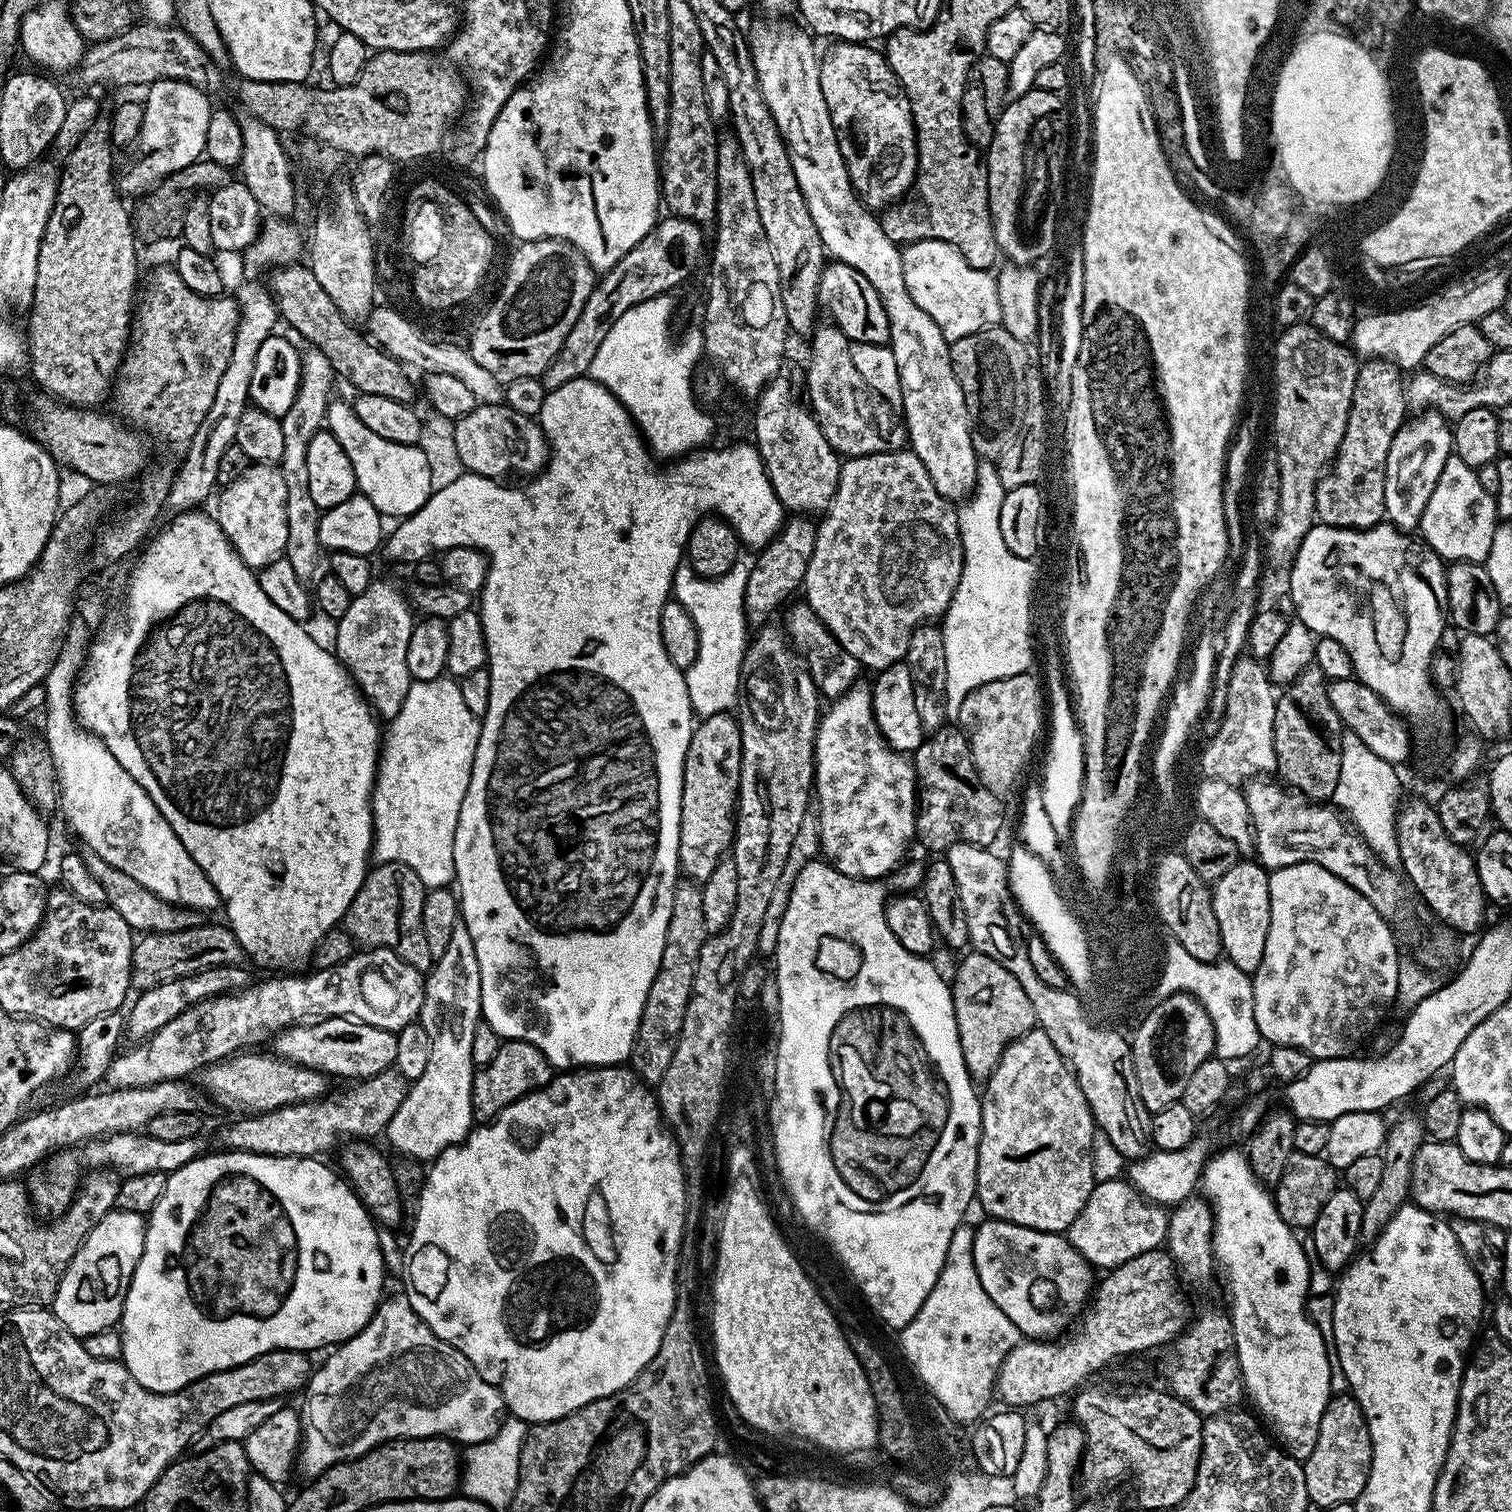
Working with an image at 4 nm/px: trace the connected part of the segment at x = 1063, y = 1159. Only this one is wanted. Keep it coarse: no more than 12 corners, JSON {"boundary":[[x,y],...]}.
{"boundary":[[1039,1026],[982,1088],[975,1194],[1067,1233],[1094,1121]]}

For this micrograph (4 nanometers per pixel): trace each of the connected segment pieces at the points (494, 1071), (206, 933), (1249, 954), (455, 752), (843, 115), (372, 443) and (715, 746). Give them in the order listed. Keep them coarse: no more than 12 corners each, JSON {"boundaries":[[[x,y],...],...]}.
{"boundaries":[[[504,1040],[472,1077],[472,1119],[544,1088],[552,1063],[530,1042]],[[231,928],[141,935],[132,988],[243,965]],[[1241,859],[1210,888],[1223,955],[1255,974],[1269,873]],[[455,679],[413,680],[372,788],[376,864],[456,878],[480,737]],[[864,42],[820,61],[852,189],[888,210],[916,182],[895,67]],[[347,399],[326,428],[354,466],[359,495],[385,517],[414,514],[432,496],[414,444],[362,426]],[[735,715],[693,727],[678,858],[701,886],[736,839]]]}

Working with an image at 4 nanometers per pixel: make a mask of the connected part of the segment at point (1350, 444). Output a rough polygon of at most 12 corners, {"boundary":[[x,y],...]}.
{"boundary":[[1359,365],[1346,434],[1316,487],[1316,520],[1367,530],[1385,519],[1390,442],[1406,380]]}

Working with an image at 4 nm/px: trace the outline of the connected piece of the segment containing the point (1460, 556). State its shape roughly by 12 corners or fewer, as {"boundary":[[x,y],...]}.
{"boundary":[[1455,454],[1420,519],[1445,562],[1484,564],[1493,493]]}

